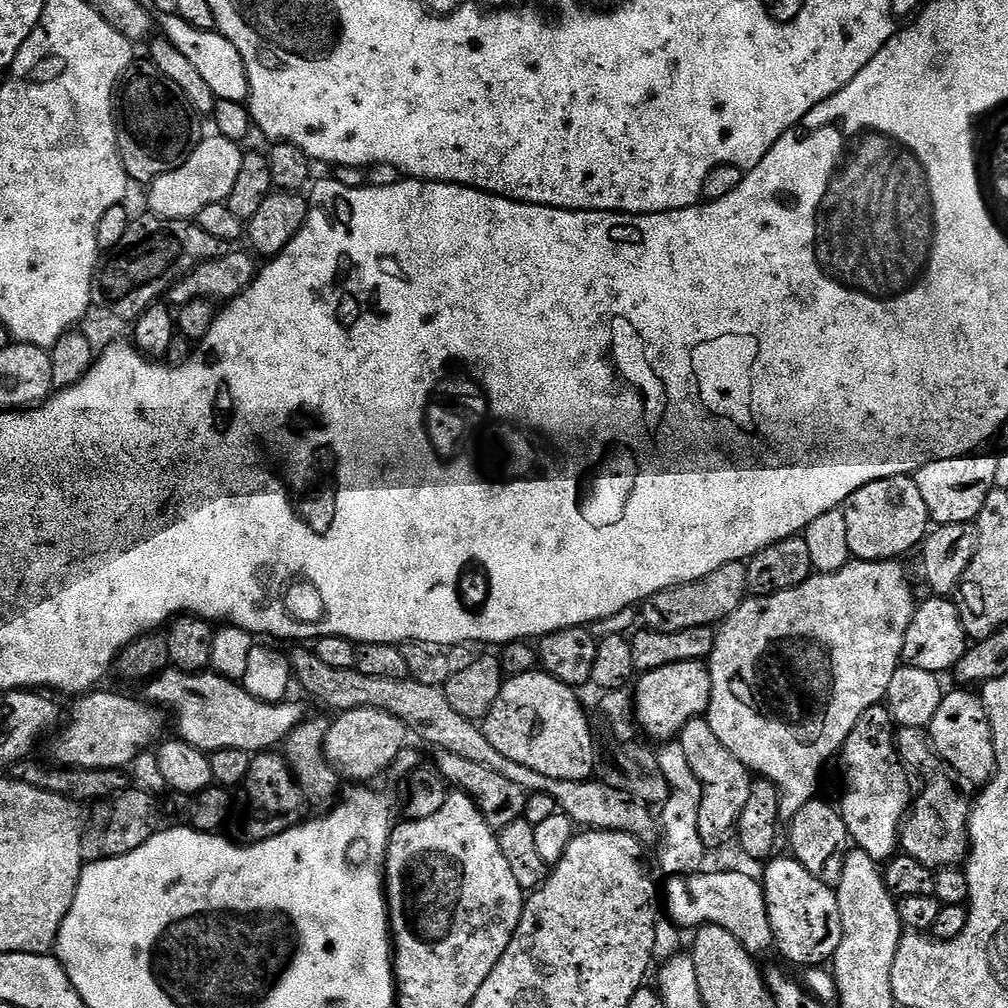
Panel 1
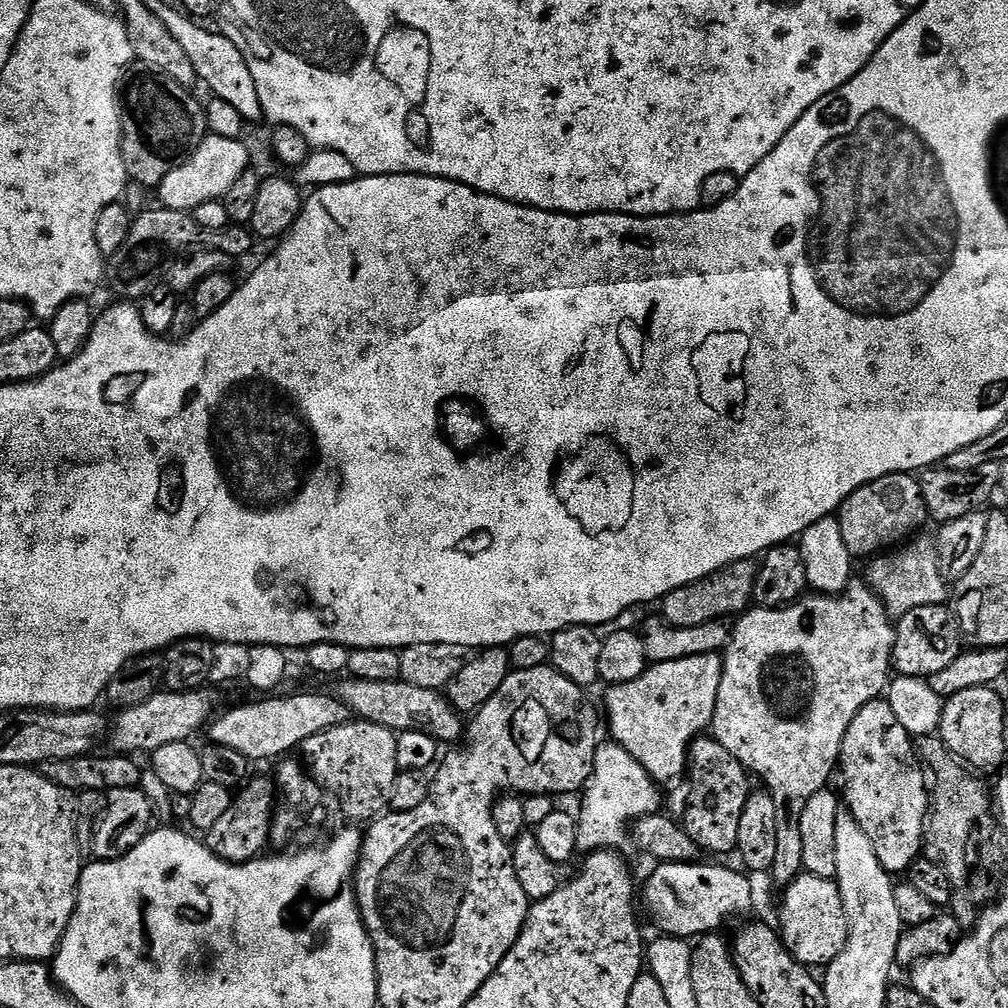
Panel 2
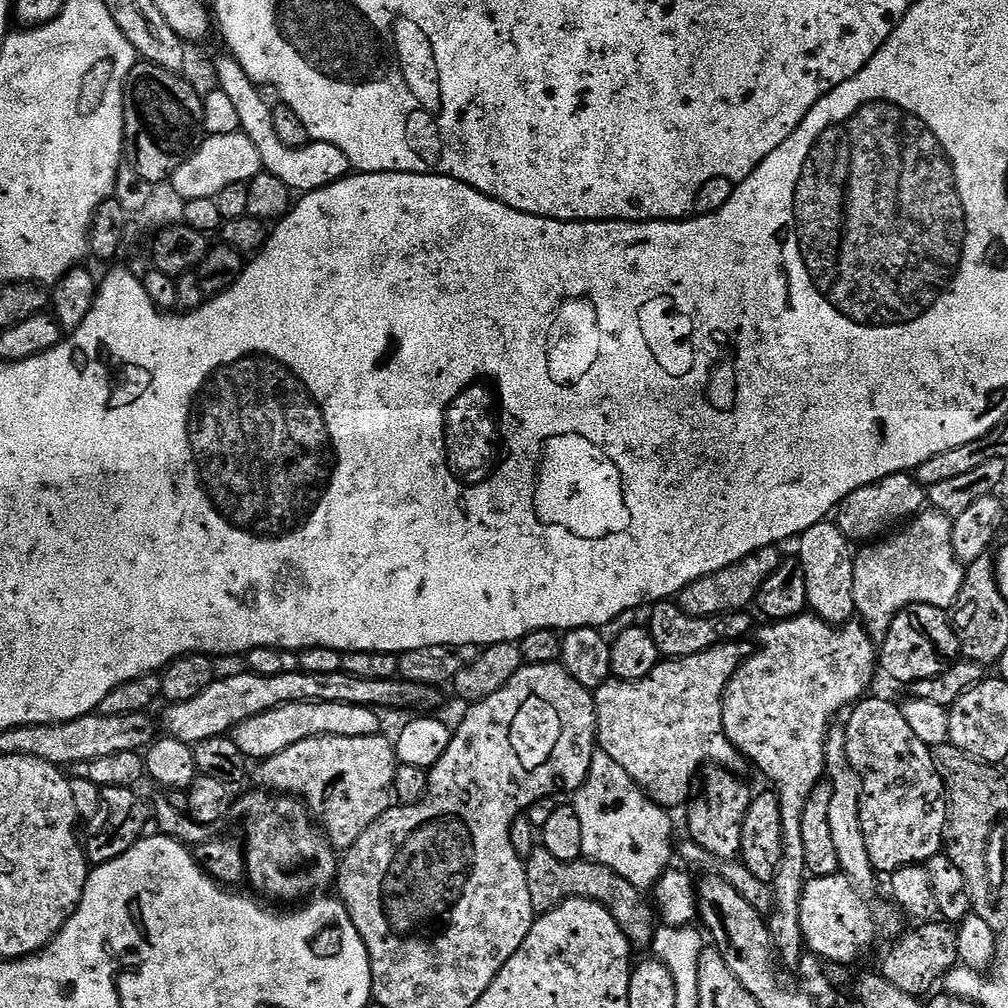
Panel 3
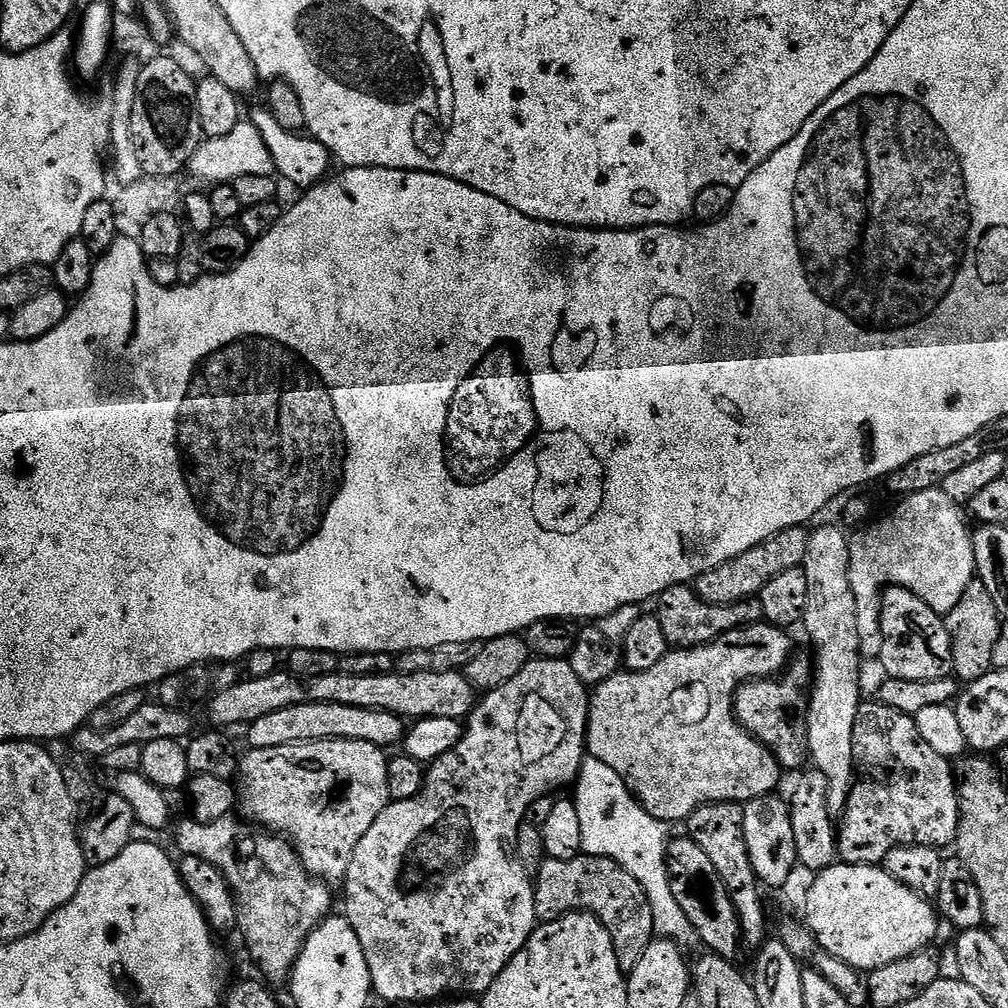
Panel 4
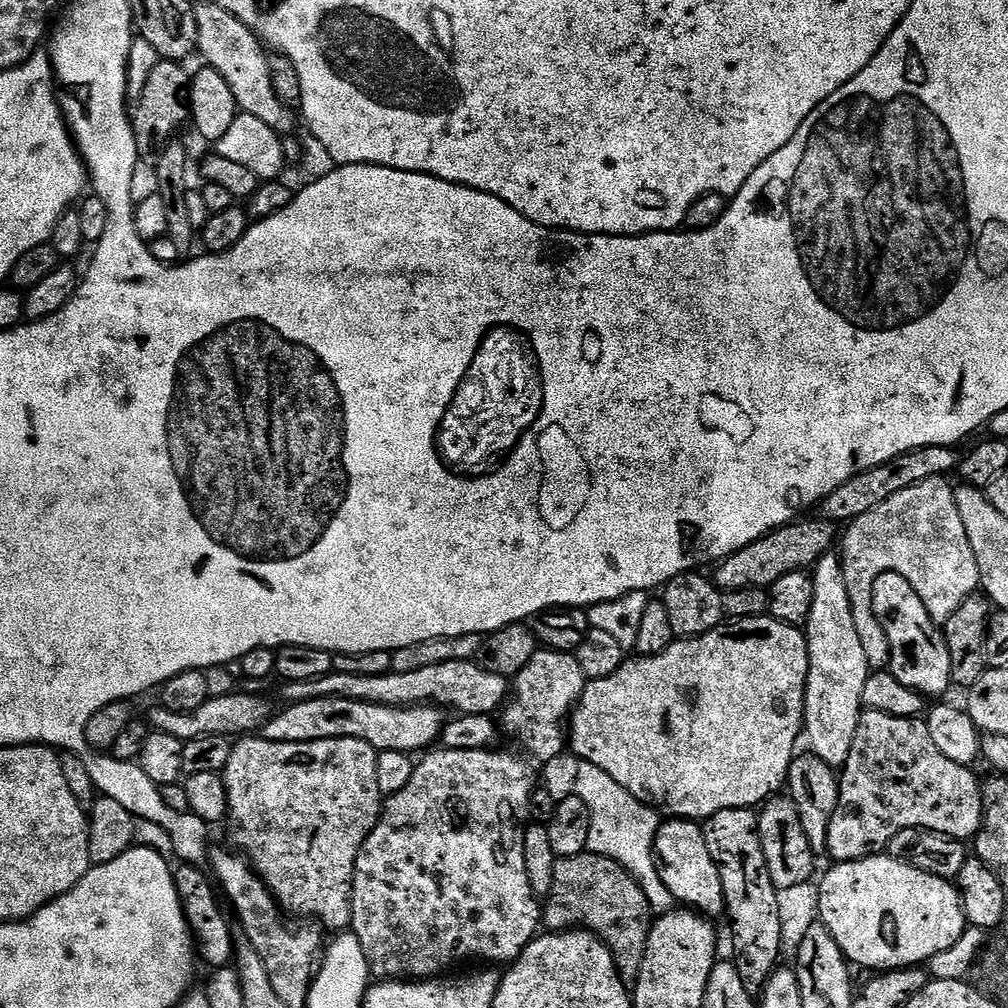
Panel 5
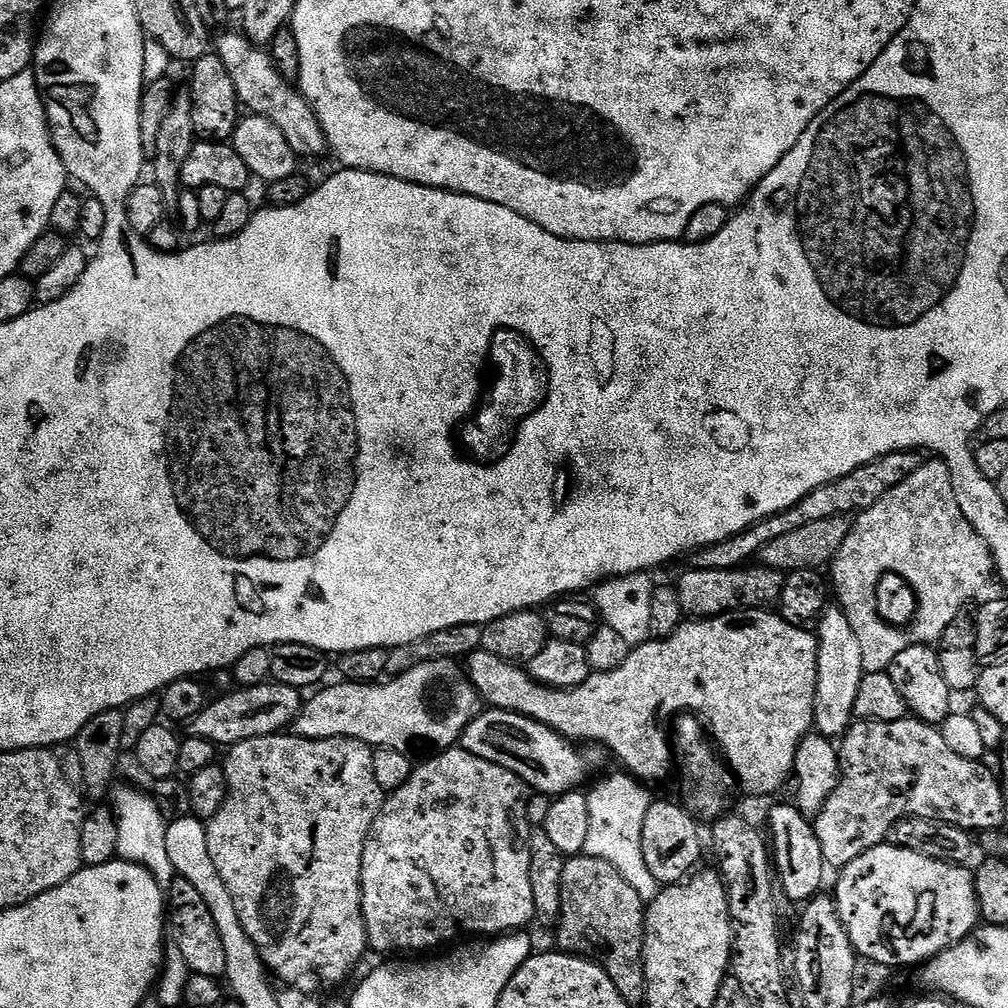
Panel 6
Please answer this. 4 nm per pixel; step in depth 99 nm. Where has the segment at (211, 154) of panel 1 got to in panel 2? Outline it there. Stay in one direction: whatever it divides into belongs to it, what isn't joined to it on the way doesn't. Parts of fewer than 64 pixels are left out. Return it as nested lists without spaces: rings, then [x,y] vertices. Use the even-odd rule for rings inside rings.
[[[211,134],[205,136],[198,150],[185,164],[166,174],[158,189],[159,203],[170,210],[191,212],[193,208],[202,206],[202,202],[223,198],[238,174],[249,171],[248,148],[244,143],[243,139],[218,138]]]

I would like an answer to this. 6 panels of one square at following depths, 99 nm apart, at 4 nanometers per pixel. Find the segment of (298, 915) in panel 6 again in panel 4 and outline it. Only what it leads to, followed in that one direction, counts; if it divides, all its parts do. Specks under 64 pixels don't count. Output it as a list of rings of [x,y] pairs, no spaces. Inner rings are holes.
[[[311,740],[305,744],[273,748],[249,747],[247,751],[239,757],[238,788],[243,803],[244,800],[248,803],[249,814],[261,824],[257,825],[269,833],[287,838],[306,870],[317,880],[343,881],[358,842],[362,842],[366,830],[378,822],[378,814],[382,814],[390,803],[389,753],[377,744],[361,740]]]

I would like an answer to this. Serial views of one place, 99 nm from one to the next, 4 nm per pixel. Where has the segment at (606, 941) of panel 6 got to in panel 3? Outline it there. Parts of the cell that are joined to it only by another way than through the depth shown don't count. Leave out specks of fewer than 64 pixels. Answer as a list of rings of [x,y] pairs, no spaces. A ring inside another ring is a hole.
[[[538,846],[526,857],[526,886],[530,886],[530,902],[537,914],[543,914],[556,908],[564,900],[596,900],[618,922],[622,934],[626,934],[633,949],[651,949],[652,939],[658,927],[658,916],[641,889],[636,888],[622,874],[610,866],[602,866],[597,860],[581,858],[562,862],[550,854],[543,846]]]

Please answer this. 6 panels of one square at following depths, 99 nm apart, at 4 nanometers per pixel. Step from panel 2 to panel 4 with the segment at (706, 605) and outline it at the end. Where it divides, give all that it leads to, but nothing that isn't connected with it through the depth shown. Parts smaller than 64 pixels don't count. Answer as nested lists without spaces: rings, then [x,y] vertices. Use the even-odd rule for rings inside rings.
[[[804,526],[782,530],[766,538],[766,542],[758,542],[758,546],[746,550],[746,554],[738,554],[738,558],[722,562],[722,566],[702,574],[694,581],[698,598],[711,604],[733,604],[759,597],[762,586],[767,586],[772,579],[778,578],[778,574],[786,574],[786,570],[794,570],[803,565],[809,535],[809,529]]]

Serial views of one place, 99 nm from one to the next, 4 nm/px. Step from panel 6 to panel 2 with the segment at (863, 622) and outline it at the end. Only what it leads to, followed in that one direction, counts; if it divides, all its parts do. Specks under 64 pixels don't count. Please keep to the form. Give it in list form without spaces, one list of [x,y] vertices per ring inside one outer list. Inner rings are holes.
[[[931,539],[915,540],[895,550],[885,551],[869,563],[873,564],[868,568],[867,583],[876,591],[876,597],[893,618],[910,614],[910,610],[918,610],[918,606],[943,605],[944,599],[950,596],[949,581],[942,578],[942,570],[938,566],[935,543]]]

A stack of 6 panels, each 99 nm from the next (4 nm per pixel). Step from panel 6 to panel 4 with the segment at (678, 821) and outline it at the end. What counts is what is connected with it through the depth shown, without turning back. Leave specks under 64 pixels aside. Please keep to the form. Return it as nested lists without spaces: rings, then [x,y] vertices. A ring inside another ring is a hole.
[[[681,834],[680,837],[669,839],[668,842],[668,875],[672,877],[672,889],[678,898],[678,902],[682,906],[686,918],[690,918],[690,926],[694,926],[699,943],[705,944],[709,953],[717,956],[735,957],[736,951],[741,951],[742,941],[740,938],[740,917],[736,915],[736,907],[732,901],[732,894],[720,881],[720,875],[714,870],[714,862],[710,862],[706,850],[702,850],[702,846],[698,846],[698,842],[694,842],[692,837],[687,834]]]

